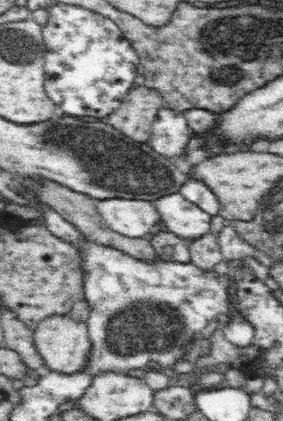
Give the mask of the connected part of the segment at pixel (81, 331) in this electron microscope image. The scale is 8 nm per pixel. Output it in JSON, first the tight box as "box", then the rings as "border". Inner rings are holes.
{"box":[34,314,94,376],"border":[[[70,314],[53,315],[39,322],[34,330],[35,344],[39,354],[46,360],[49,371],[73,376],[88,369],[94,349],[87,321],[79,321]]]}

